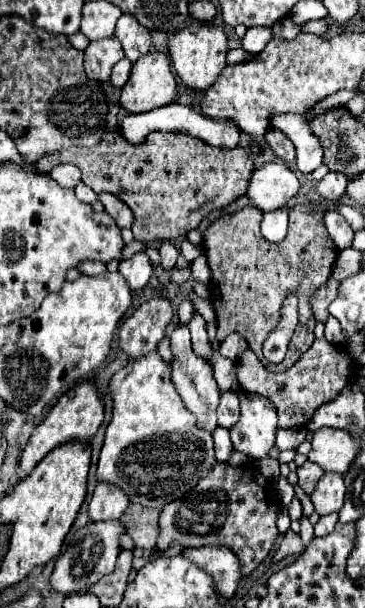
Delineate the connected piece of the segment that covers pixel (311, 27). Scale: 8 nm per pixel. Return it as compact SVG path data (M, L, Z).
M325 19L309 21L309 23L305 23L305 25L303 25L303 31L311 31L311 33L315 33L315 35L325 35L325 33L327 33L327 29L329 29L329 25L327 25L327 21L325 21Z

